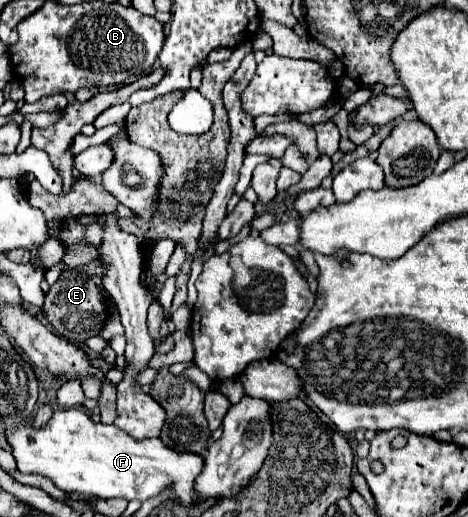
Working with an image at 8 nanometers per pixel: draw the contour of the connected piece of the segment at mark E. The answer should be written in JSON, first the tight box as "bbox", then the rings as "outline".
{"bbox":[43,260,107,346],"outline":[[[99,260],[87,266],[81,266],[77,270],[63,272],[55,282],[55,286],[45,296],[43,308],[45,308],[45,318],[49,326],[57,336],[69,340],[71,344],[81,346],[87,338],[97,336],[101,326],[105,324],[107,306],[105,306],[105,292],[101,286],[101,272],[103,272],[103,266]]]}

